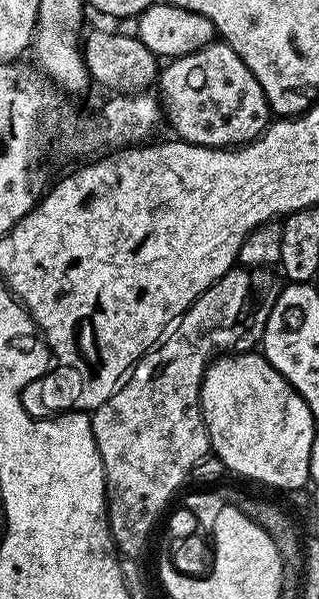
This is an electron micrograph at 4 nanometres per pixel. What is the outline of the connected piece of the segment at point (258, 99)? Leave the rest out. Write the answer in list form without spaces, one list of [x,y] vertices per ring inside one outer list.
[[[212,42],[195,52],[168,59],[157,77],[158,88],[162,111],[166,119],[167,116],[171,119],[171,128],[175,131],[172,133],[178,139],[186,140],[188,144],[204,144],[210,148],[238,146],[254,140],[269,123],[266,96],[257,78],[224,42]]]

